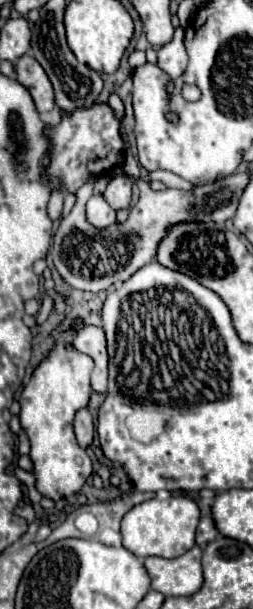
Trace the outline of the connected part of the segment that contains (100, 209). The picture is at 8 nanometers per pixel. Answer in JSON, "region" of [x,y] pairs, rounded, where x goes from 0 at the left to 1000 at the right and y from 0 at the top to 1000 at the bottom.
{"region":[[[399,319],[352,325],[352,332],[344,332],[344,361],[383,378],[407,378],[407,374],[423,374],[455,365],[455,348],[447,348],[447,342],[431,342],[431,335],[415,332],[415,325]]]}

